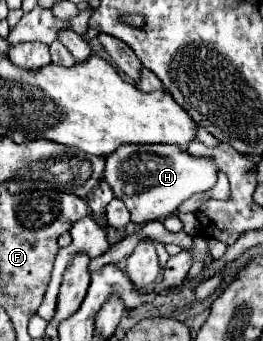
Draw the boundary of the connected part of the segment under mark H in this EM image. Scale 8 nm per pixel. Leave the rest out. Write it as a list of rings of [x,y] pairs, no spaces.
[[[122,145],[106,157],[104,175],[114,195],[130,209],[132,223],[144,225],[176,213],[178,205],[194,193],[212,189],[216,171],[218,169],[210,159],[196,159],[176,145]]]

